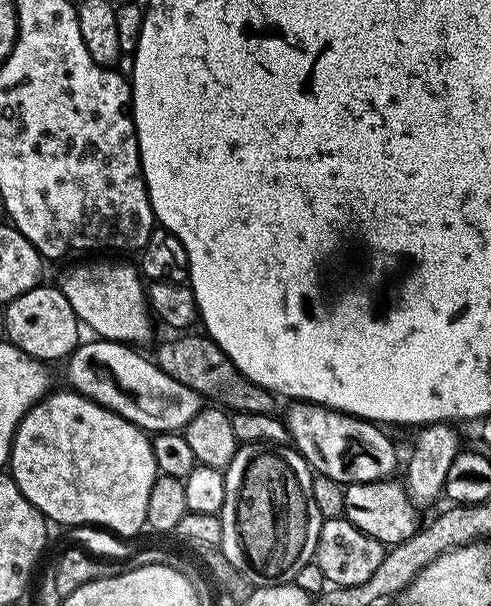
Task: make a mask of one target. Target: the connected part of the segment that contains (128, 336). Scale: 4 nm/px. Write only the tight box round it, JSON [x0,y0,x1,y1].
[57,261,153,346]

